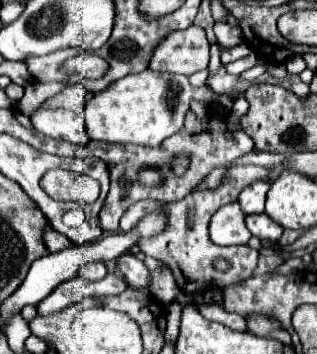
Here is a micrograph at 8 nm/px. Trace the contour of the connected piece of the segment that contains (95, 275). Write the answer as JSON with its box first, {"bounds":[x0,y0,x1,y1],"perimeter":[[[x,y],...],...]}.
{"bounds":[80,263,108,281],"perimeter":[[[86,263],[80,271],[80,275],[84,275],[86,279],[92,279],[92,281],[102,279],[106,273],[108,273],[108,269],[104,263]]]}

